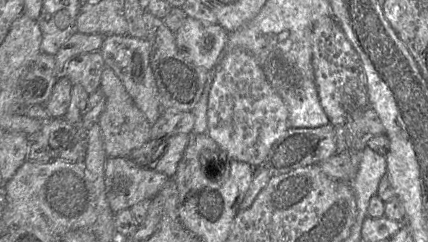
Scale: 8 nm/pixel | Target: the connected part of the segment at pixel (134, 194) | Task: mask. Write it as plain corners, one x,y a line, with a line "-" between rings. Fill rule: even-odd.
107,157
104,170
105,192
114,213
130,209
142,200
151,200
160,192
169,178
156,170
139,166
127,157

